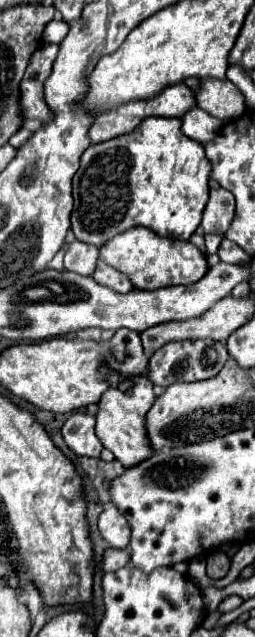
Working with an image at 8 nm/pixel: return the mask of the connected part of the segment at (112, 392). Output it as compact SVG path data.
M113 374L113 378L109 378L111 388L101 396L95 430L97 430L97 438L101 440L101 444L115 454L115 460L119 460L123 468L129 468L129 466L137 466L141 460L147 460L153 454L151 442L147 438L145 414L153 406L155 394L153 394L153 384L147 376L135 378L135 386L127 392L117 390L117 380L119 378Z

